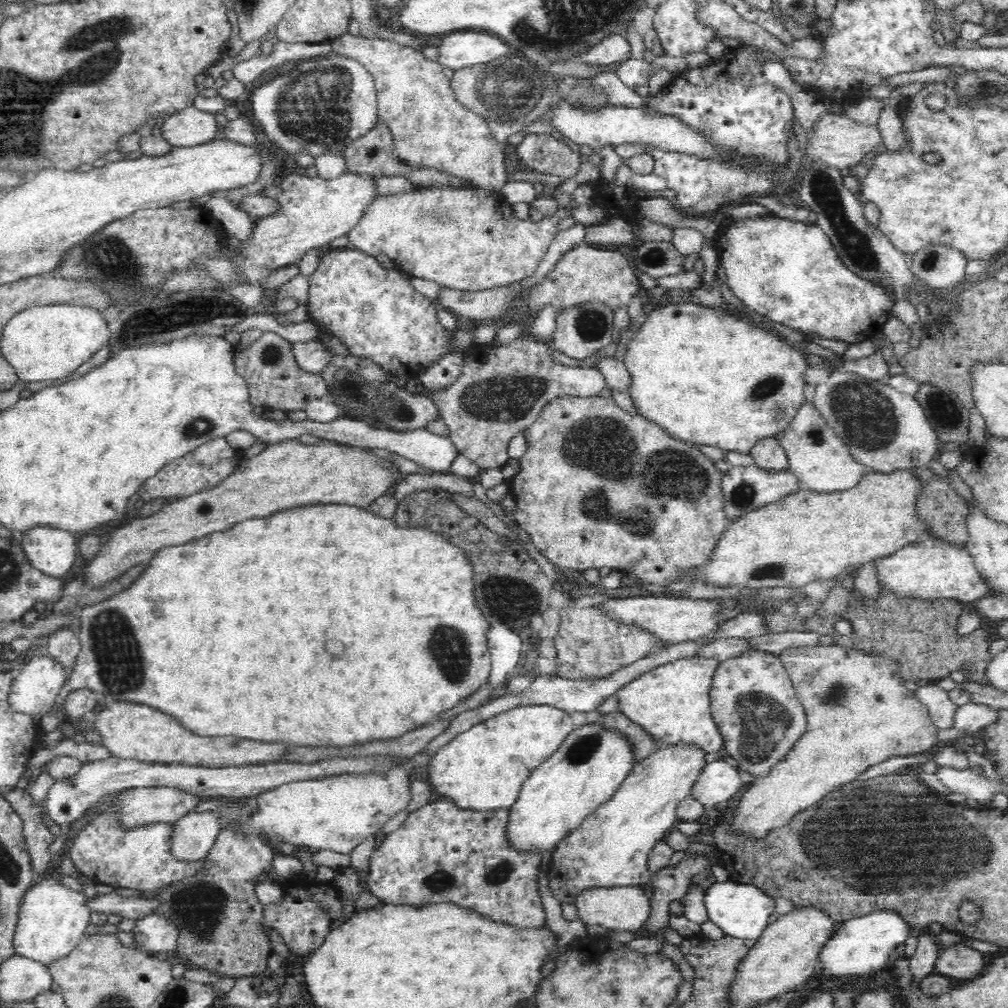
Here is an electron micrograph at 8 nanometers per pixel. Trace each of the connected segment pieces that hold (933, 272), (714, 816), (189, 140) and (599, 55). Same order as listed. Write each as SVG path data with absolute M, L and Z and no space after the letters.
M943 243L927 244L912 256L911 272L933 290L959 286L966 274L966 255Z
M723 758L705 766L690 795L700 801L708 815L709 824L715 826L721 813L713 806L716 803L732 799L740 789L744 789L744 781L738 775L739 769L728 764Z
M194 106L165 116L161 136L174 147L190 147L215 140L216 119L214 113Z
M616 33L583 50L575 60L588 65L612 65L614 62L622 63L628 54L630 54L630 45L626 37Z

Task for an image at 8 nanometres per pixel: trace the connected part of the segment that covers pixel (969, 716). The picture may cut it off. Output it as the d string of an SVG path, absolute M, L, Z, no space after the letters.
M970 701L968 704L959 706L954 716L954 724L952 724L952 727L956 728L956 730L971 734L994 724L994 722L998 722L998 716L998 709Z

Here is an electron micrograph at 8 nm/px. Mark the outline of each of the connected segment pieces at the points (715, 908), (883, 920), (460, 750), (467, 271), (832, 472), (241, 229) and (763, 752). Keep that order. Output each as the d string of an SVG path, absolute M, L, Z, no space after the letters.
M716 882L704 891L704 903L709 920L718 925L725 935L741 940L758 940L768 928L772 912L776 912L774 898L753 884Z
M876 910L872 914L845 921L837 926L834 942L822 949L822 966L817 974L846 976L846 974L870 974L882 968L887 969L888 956L902 942L910 938L910 926L892 910Z
M546 704L518 706L476 723L430 760L430 786L462 809L496 810L517 801L523 782L576 728L572 716Z
M478 185L466 187L416 186L412 191L378 195L363 210L360 222L348 234L349 248L372 256L386 255L400 273L413 278L432 280L442 288L476 293L480 290L498 289L517 284L531 277L558 232L560 220L568 218L580 205L590 202L592 186L580 185L572 192L572 204L559 208L552 216L533 221L521 220L514 215L512 205L501 191L488 190Z
M804 401L799 406L792 423L779 434L778 440L786 452L789 469L799 478L799 490L830 493L853 489L872 471L850 455L847 445L834 433L814 403Z
M213 195L204 208L220 222L222 229L229 236L246 240L251 234L253 219L242 209L236 208L236 203L228 200L224 195Z
M751 648L740 656L722 660L714 674L712 684L712 715L718 730L725 737L723 753L738 762L738 768L746 770L755 777L763 777L770 772L775 763L780 762L790 752L794 743L806 730L806 713L797 700L795 687L779 656Z

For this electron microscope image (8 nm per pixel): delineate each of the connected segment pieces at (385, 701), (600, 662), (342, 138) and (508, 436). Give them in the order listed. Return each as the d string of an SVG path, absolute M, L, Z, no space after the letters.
M302 505L264 518L252 518L229 529L207 534L186 544L157 551L150 566L134 584L78 613L81 644L70 680L59 693L65 700L73 690L88 689L114 702L148 705L177 718L200 736L240 737L255 741L290 742L295 746L346 746L391 739L428 724L486 684L491 654L486 634L488 620L474 600L476 571L468 556L447 538L425 527L400 528L388 518L354 505Z
M569 604L563 606L559 613L560 628L558 636L553 638L557 649L554 660L556 674L564 678L602 678L669 646L651 631L614 618L602 606L578 608Z
M333 53L301 61L294 70L272 78L256 90L250 90L249 97L253 117L260 122L264 134L272 143L294 156L302 151L315 157L326 152L342 153L354 139L372 130L380 120L373 75L358 60Z
M520 336L502 348L494 346L478 346L466 352L466 362L463 362L459 377L450 386L440 389L440 392L432 392L432 401L438 409L439 416L447 427L449 438L459 454L476 463L483 472L489 472L492 468L504 467L510 460L508 445L518 433L525 431L542 414L542 410L553 401L561 397L595 397L601 390L608 388L606 379L595 367L572 367L554 362L550 358L552 348L550 343L537 339L534 336Z

